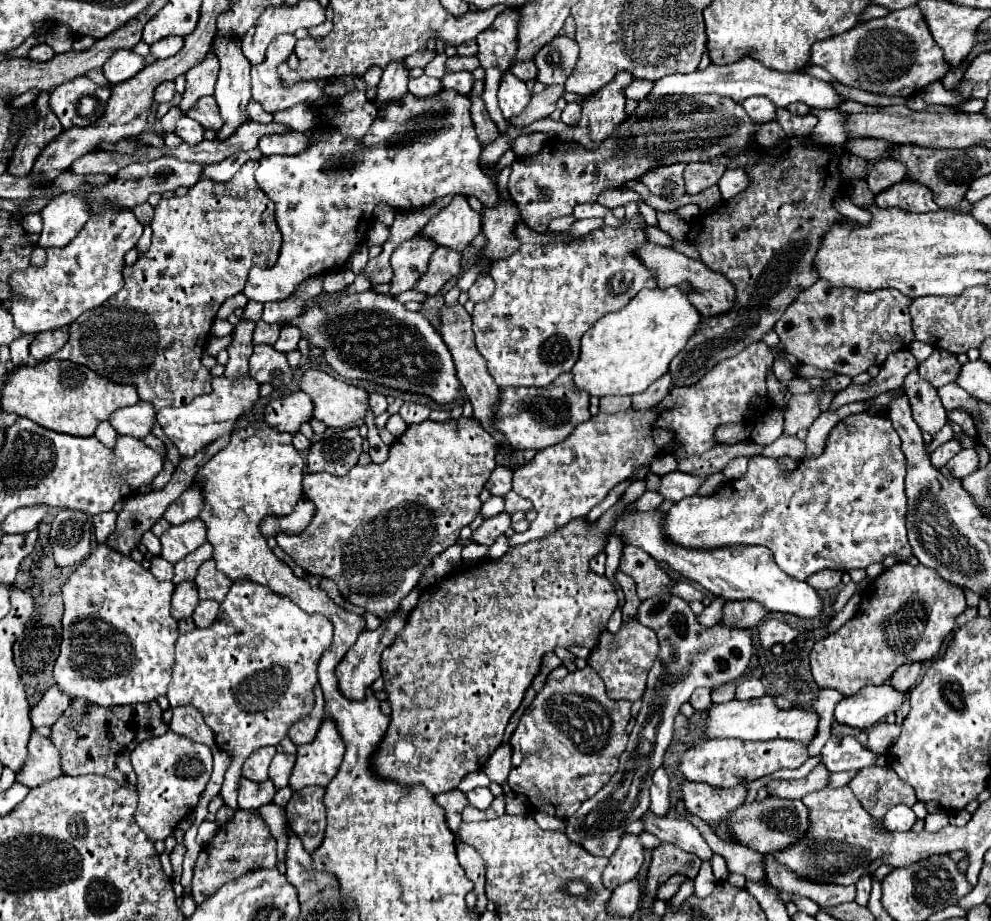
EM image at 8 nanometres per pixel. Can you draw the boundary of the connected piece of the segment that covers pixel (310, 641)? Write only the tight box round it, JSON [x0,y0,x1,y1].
[167,578,333,810]

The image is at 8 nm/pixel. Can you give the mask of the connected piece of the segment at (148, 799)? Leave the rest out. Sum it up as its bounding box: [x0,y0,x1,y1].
[131,730,211,840]

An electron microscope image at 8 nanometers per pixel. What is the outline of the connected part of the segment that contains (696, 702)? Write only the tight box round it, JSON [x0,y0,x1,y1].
[689,688,711,710]

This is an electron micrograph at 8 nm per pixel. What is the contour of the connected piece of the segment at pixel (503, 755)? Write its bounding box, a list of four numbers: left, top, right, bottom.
[483,744,511,784]

